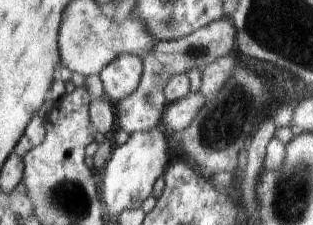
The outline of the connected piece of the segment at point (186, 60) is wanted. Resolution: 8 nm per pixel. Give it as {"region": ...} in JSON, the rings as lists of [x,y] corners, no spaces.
{"region":[[[223,17],[181,39],[155,42],[153,49],[142,59],[143,72],[136,91],[132,91],[130,95],[114,105],[118,117],[116,126],[128,133],[152,131],[154,127],[162,127],[162,113],[168,104],[164,97],[164,87],[171,74],[187,74],[194,68],[202,72],[216,59],[234,54],[236,40],[237,30],[234,29],[229,18]]]}

